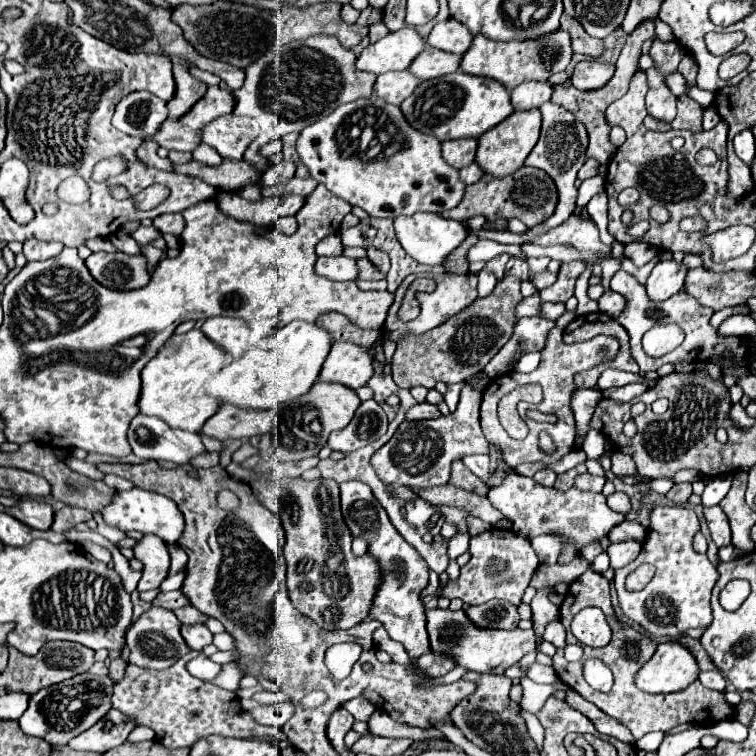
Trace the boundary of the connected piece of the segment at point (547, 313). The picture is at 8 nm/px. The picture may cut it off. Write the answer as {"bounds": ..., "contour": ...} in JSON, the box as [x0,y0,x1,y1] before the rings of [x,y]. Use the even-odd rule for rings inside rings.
{"bounds":[539,302,565,322],"contour":[[[541,302],[539,306],[539,316],[555,322],[559,316],[565,314],[565,304],[553,304],[553,302]]]}

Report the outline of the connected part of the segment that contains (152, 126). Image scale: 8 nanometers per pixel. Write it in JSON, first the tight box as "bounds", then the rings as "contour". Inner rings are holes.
{"bounds":[113,90,167,138],"contour":[[[143,90],[131,92],[123,96],[123,100],[119,100],[113,114],[113,126],[129,136],[145,138],[155,134],[165,118],[167,118],[167,102]]]}

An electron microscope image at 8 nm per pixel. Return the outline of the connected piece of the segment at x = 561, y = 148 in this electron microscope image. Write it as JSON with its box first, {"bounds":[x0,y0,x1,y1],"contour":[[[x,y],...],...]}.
{"bounds":[475,102,587,244],"contour":[[[545,102],[541,108],[541,114],[543,114],[543,126],[541,126],[541,136],[539,136],[539,142],[535,144],[535,148],[531,150],[531,154],[527,156],[525,164],[527,166],[535,166],[535,168],[541,168],[545,170],[557,184],[557,190],[559,190],[559,204],[553,212],[553,216],[549,220],[545,220],[543,224],[537,224],[533,226],[531,230],[523,232],[523,234],[515,234],[515,232],[507,232],[507,230],[479,230],[475,234],[479,239],[490,239],[501,244],[525,244],[525,242],[531,242],[535,240],[537,236],[553,230],[555,226],[559,226],[561,222],[565,222],[573,212],[575,212],[575,198],[577,198],[577,188],[575,188],[575,176],[577,176],[577,170],[583,166],[585,162],[585,150],[587,150],[587,132],[585,132],[585,126],[581,122],[577,122],[573,118],[571,112],[567,112],[563,106],[559,104],[553,104],[553,102]]]}

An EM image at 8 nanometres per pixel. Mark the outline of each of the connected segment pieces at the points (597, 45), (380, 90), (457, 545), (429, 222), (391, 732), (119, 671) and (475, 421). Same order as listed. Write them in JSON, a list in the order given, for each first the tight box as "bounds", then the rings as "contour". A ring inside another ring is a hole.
[{"bounds":[561,14,603,58],"contour":[[[563,14],[563,16],[561,16],[561,28],[571,34],[571,46],[573,46],[575,52],[587,54],[587,56],[591,56],[591,58],[599,58],[599,56],[601,56],[601,52],[603,52],[603,42],[597,40],[597,38],[587,36],[587,32],[583,32],[583,26],[581,26],[575,18]]]},{"bounds":[373,70,419,106],"contour":[[[407,70],[387,72],[387,74],[377,76],[375,86],[373,86],[373,94],[399,106],[407,96],[411,96],[411,92],[415,90],[417,84],[419,84],[419,80],[415,80],[415,76],[411,76]]]},{"bounds":[447,532,471,562],"contour":[[[468,532],[457,534],[453,536],[448,542],[447,554],[449,554],[449,562],[456,560],[459,554],[467,552],[469,547],[469,540],[471,536]]]},{"bounds":[395,212,467,266],"contour":[[[419,212],[415,216],[397,216],[395,218],[395,232],[397,232],[397,238],[403,244],[405,252],[409,256],[413,256],[419,264],[425,264],[425,266],[443,266],[445,260],[467,238],[467,228],[461,222],[443,218],[433,212]]]},{"bounds":[367,710,447,741],"contour":[[[376,710],[367,722],[372,734],[388,738],[411,738],[414,741],[427,739],[447,739],[439,730],[423,730],[395,722],[386,712]]]},{"bounds":[109,658,127,684],"contour":[[[115,658],[115,660],[111,660],[111,664],[109,664],[109,676],[111,676],[111,680],[117,684],[119,680],[123,680],[123,676],[125,676],[125,668],[127,668],[127,662],[123,660],[123,658]]]},{"bounds":[371,388,487,490],"contour":[[[463,388],[455,412],[435,420],[409,422],[405,420],[393,438],[371,456],[371,466],[379,480],[397,486],[409,486],[413,490],[445,486],[451,478],[451,464],[471,454],[487,454],[487,440],[479,426],[479,404],[481,392]]]}]

